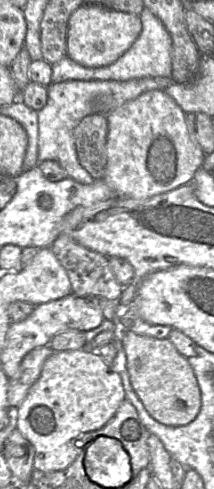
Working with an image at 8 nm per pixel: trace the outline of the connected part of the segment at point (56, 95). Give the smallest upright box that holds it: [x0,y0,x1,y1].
[38,77,175,184]

